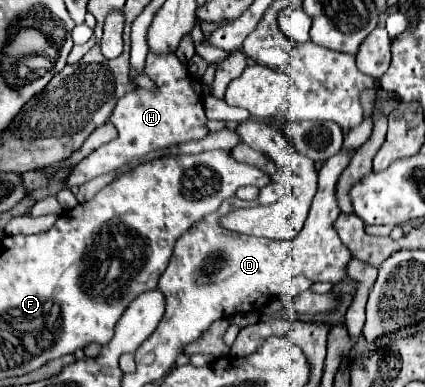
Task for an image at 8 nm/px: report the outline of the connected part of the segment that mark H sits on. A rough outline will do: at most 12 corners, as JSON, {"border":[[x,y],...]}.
{"border":[[149,54],[159,88],[135,88],[109,122],[117,138],[71,170],[57,194],[135,156],[207,134],[203,104],[177,60]]}

